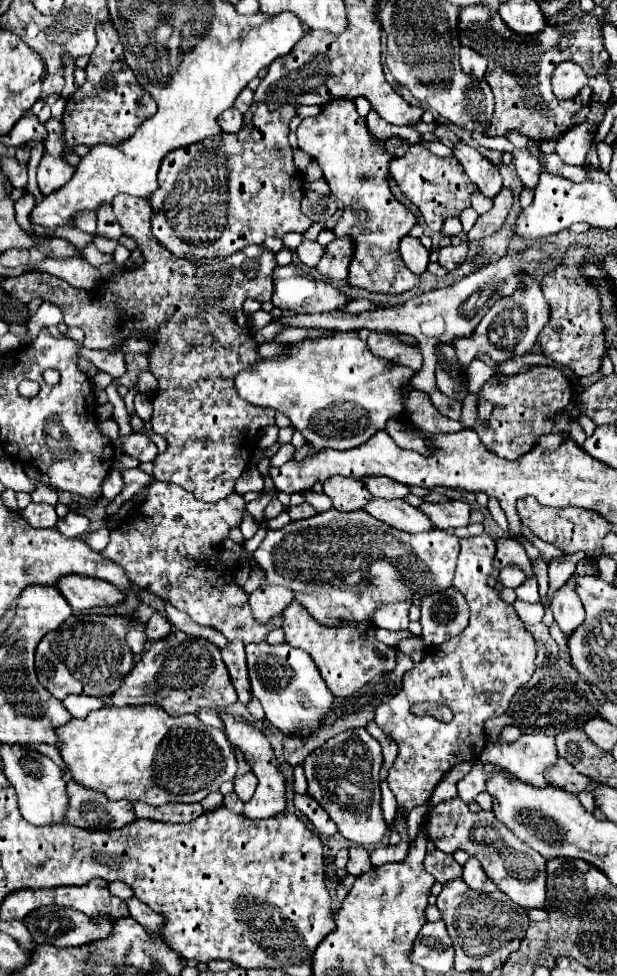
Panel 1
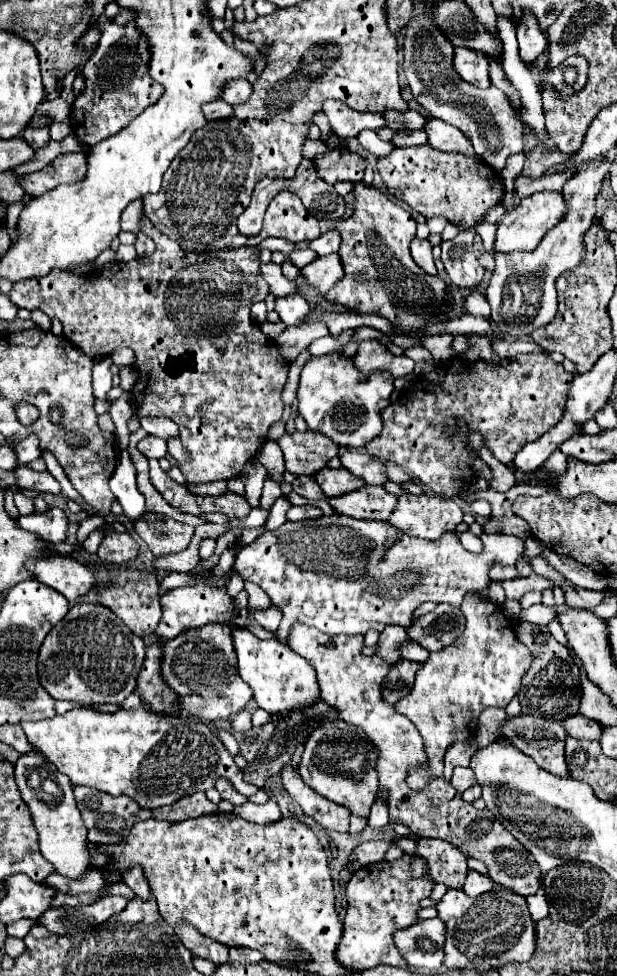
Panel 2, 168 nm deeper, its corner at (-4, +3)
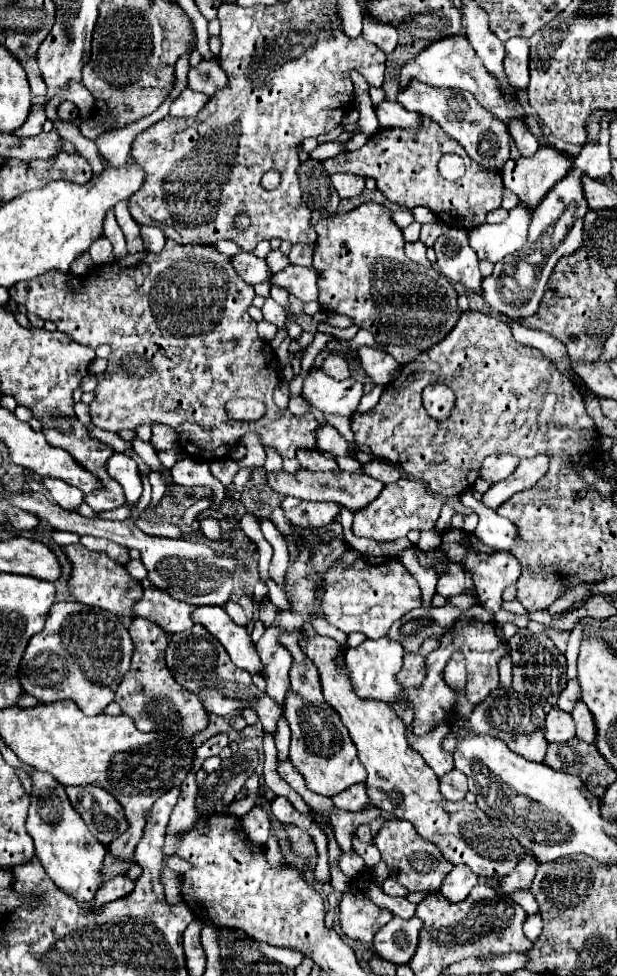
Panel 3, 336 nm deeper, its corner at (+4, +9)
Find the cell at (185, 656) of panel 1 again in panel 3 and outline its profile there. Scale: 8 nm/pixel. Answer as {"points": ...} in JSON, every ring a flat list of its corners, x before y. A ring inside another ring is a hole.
{"points":[[196,624,190,632,172,634,168,648,166,648,166,664,172,672,174,680,198,694,200,702,204,704,204,710,214,712,218,716,228,716,234,712,242,712,244,708,254,708,258,712,258,718,266,732,274,734,276,730,276,718,280,718,280,706,268,698,268,694,260,694,258,688,252,684,252,678,248,672,232,666,232,660,228,658,228,652,208,630,204,630,202,624]]}

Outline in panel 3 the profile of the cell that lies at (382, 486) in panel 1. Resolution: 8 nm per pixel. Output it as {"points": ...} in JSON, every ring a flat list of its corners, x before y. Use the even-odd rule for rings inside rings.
{"points":[[330,424,320,426,320,450,328,452,332,456,350,456,348,442]]}

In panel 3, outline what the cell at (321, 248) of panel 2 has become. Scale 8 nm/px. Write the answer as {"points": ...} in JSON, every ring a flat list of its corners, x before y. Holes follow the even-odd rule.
{"points":[[310,242,310,244,294,244,288,258,290,258,290,264,302,264,302,266,310,266,312,264,312,258,314,258,314,250,316,250,316,244]]}

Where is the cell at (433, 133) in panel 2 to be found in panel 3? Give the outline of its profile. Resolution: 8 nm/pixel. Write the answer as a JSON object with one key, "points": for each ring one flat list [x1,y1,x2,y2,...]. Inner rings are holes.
{"points":[[384,100,376,108,376,116,380,126,384,128,406,128,406,130,420,130,422,128,422,114,404,110,404,106,398,106,398,102]]}

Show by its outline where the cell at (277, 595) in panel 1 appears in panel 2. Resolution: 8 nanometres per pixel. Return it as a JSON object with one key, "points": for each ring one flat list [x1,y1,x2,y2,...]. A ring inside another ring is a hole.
{"points":[[270,606,268,610,250,610,250,614,252,614,252,618,258,620,258,622,264,626,264,630,268,630,268,632,276,632,278,626,280,626,280,620,282,620,282,614,280,614,278,608,274,608,274,606]]}

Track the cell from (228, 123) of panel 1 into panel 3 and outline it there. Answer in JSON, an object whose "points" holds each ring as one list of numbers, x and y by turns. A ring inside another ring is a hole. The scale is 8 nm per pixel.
{"points":[[186,88,170,106,170,114,178,116,178,118,190,118,196,116,206,104,208,104,210,96,202,94,202,92,194,92,190,88]]}

